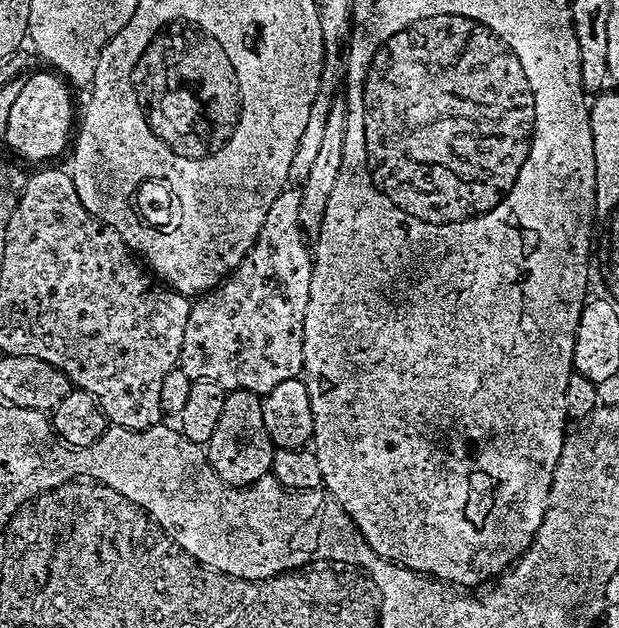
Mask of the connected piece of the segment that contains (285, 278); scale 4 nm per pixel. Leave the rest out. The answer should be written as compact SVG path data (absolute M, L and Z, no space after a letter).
M286 186L279 198L271 202L263 230L251 246L251 250L212 292L206 292L192 301L187 318L187 330L183 330L183 350L179 366L189 380L219 382L227 390L247 390L264 394L275 390L279 382L296 380L302 375L303 318L307 310L307 298L311 294L313 253L305 232L299 226L299 200L301 189Z

